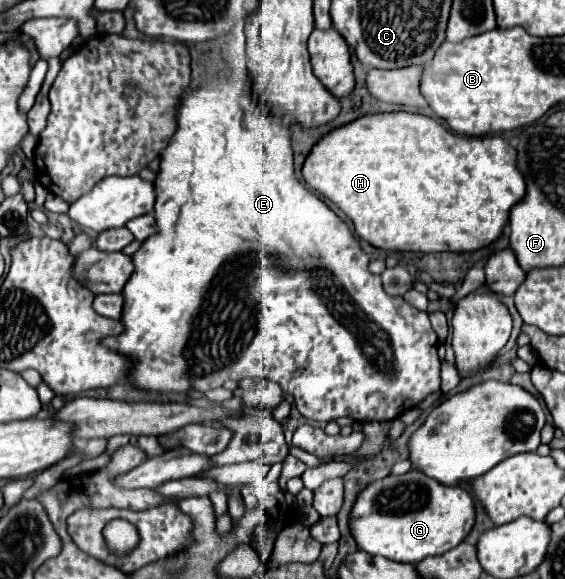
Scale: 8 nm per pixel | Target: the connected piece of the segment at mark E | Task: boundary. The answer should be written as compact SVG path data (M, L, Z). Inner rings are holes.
M234 72L230 78L212 80L204 88L188 92L182 98L176 118L178 130L160 156L160 172L154 182L158 194L154 216L160 232L144 240L142 248L132 256L134 272L122 292L126 298L122 312L122 324L126 324L126 330L120 336L106 338L102 344L134 360L128 380L146 390L186 394L194 388L208 392L212 388L220 388L226 380L238 382L248 376L266 378L278 382L284 392L290 392L296 400L298 412L308 420L330 422L348 416L356 422L390 422L402 412L412 410L428 394L440 392L440 358L436 354L438 336L434 334L426 312L416 310L404 302L402 296L388 296L384 292L380 276L368 272L368 256L360 248L350 228L318 196L298 182L292 168L288 128L278 118L260 114L260 106L256 106L256 100L252 98L250 78L238 80L238 76L240 74Z

